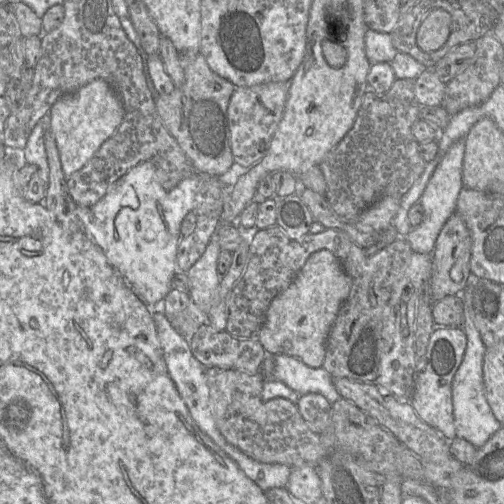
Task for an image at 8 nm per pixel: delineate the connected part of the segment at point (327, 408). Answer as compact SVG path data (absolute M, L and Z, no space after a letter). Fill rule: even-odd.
M307 393L299 397L296 406L308 427L322 433L331 425L332 404L319 393Z

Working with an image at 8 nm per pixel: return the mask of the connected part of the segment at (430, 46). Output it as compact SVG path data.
M440 8L432 9L422 19L416 34L416 44L424 52L434 52L444 46L451 31L451 16Z

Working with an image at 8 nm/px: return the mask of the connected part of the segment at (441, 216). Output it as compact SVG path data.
M459 139L444 154L433 171L419 203L424 209L423 220L417 227L404 237L410 244L413 252L432 254L436 240L449 217L456 212L456 204L460 190L463 188L462 171L465 153L465 139Z

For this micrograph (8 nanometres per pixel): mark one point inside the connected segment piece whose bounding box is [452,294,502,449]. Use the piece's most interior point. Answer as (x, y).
(475, 422)

